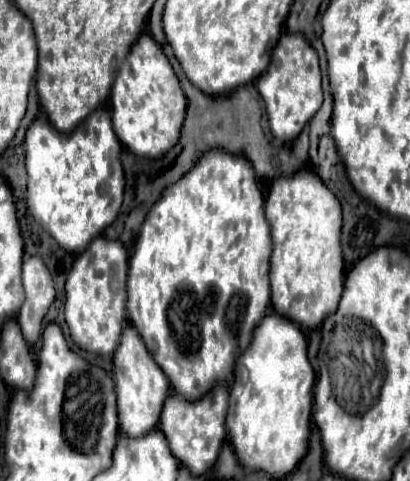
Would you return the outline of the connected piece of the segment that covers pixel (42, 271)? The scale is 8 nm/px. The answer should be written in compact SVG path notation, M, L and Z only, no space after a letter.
M24 257L22 281L26 291L26 301L18 311L18 323L22 327L28 345L34 345L34 341L40 335L42 319L48 307L52 305L56 291L54 291L52 275L40 257Z

